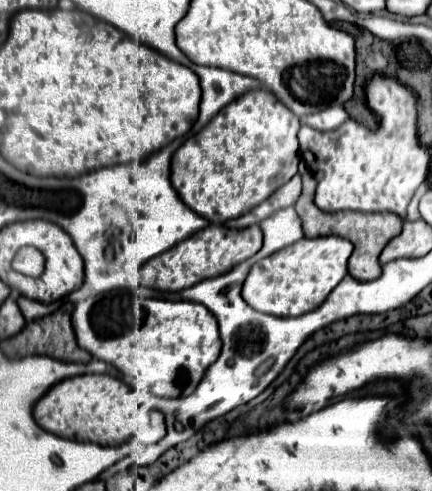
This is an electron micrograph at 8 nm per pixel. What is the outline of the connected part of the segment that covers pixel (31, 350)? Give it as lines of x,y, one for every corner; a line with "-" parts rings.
61,310
29,322
21,334
5,340
1,348
9,358
13,358
13,352
27,356
27,354
35,354
41,348
43,356
51,356
55,360
65,360
65,362
91,360
91,354
79,348
75,342
71,316

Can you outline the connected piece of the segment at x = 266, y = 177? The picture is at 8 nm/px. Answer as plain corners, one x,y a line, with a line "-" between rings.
251,90
225,106
171,160
171,184
183,202
211,224
239,218
265,202
299,168
299,120
269,90

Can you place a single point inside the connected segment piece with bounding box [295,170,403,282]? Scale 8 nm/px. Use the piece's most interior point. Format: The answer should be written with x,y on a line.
369,233

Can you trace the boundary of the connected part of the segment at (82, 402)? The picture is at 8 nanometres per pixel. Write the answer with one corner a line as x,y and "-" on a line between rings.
85,374
73,376
57,386
53,386
33,408
35,422
61,438
93,442
101,446
119,446
131,438
127,408
123,406
123,398
127,396
129,386
109,374

